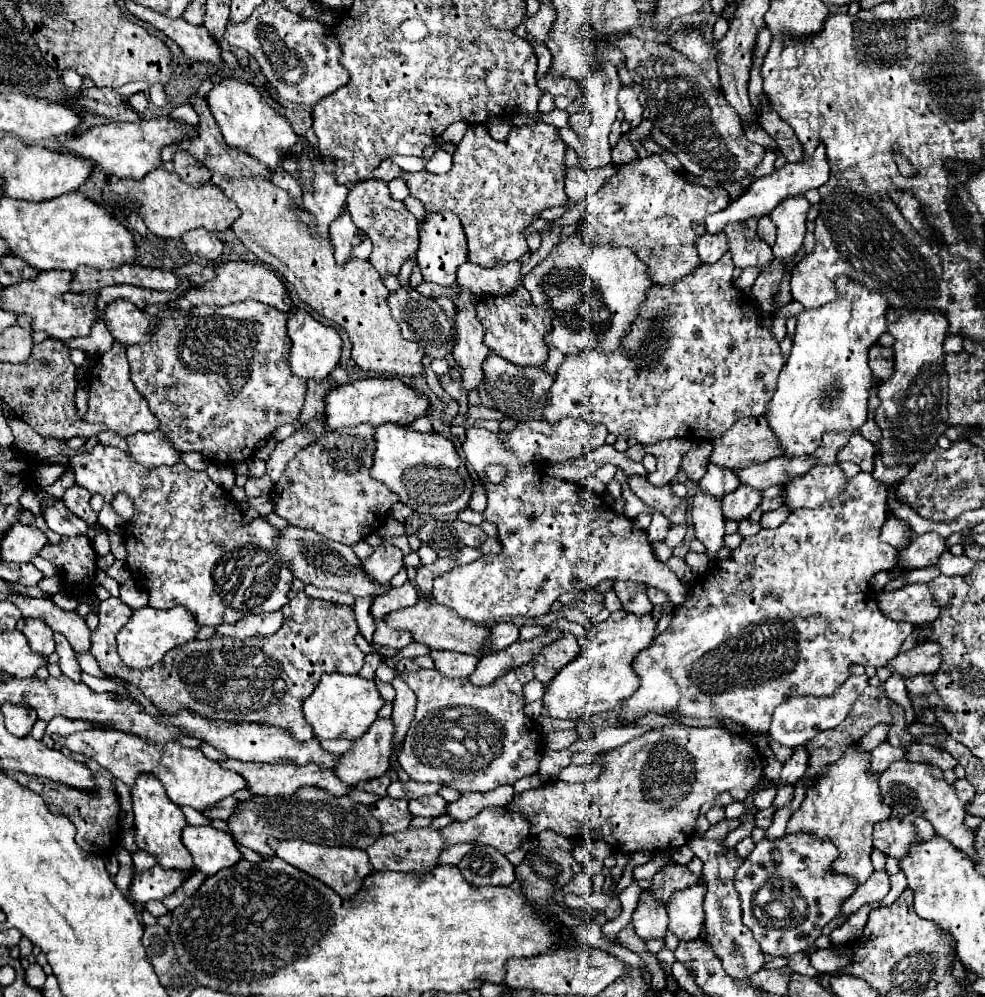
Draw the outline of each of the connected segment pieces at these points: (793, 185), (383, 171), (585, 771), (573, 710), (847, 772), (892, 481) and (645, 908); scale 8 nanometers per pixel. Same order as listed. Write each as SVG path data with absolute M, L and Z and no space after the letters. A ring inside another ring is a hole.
M819 144L819 148L811 156L805 154L803 160L799 160L799 164L785 164L783 168L775 170L773 174L755 180L741 198L731 202L725 210L707 216L705 218L705 228L707 228L709 234L717 234L731 222L745 222L749 216L759 216L759 218L767 216L783 198L803 194L803 192L807 192L811 188L821 188L829 180L829 174L831 172L829 172L829 162L827 162L825 148L823 148L823 144Z
M384 160L381 166L373 172L373 178L379 178L384 182L390 182L391 180L399 177L401 168L393 163L391 160Z
M603 754L595 756L595 762L593 762L589 768L587 768L587 766L575 766L575 764L569 764L567 768L563 768L563 770L559 772L557 780L561 780L561 782L585 782L585 780L597 778L599 772L601 772L599 762L603 762L601 756L603 756Z
M627 610L613 612L605 622L587 628L587 644L571 664L567 664L545 688L543 704L553 718L577 720L613 710L639 688L639 676L633 670L633 658L653 644L657 622L651 614L637 616Z
M857 744L847 748L847 752L835 764L831 764L831 768L827 768L827 772L823 772L823 776L819 776L817 784L811 790L807 790L807 796L805 796L801 808L787 822L787 832L803 830L803 832L813 832L821 840L831 840L841 852L841 856L833 862L833 870L841 872L845 876L851 876L857 884L863 884L873 874L873 864L869 858L871 850L873 850L873 838L871 838L873 826L879 820L887 820L891 814L891 808L885 806L881 790L879 790L879 774L873 774L869 768L869 756L871 754L859 750Z
M875 452L875 470L873 476L875 480L879 480L879 484L883 484L887 490L897 490L897 486L903 482L903 478L911 472L911 468L907 466L899 466L899 468L887 468L883 464L883 460L879 460L879 452Z
M641 892L639 906L633 914L633 926L641 940L665 938L667 932L667 910L649 892Z

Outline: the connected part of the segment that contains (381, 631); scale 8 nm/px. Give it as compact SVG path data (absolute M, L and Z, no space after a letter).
M379 622L375 630L375 644L379 646L389 646L395 650L405 648L409 642L413 642L411 634L407 630L395 630L387 622Z

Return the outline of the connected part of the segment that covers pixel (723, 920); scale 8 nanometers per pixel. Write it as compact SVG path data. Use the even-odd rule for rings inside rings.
M693 836L689 848L695 852L697 858L703 860L703 882L707 886L705 894L705 938L711 942L715 954L721 958L725 972L731 978L747 980L755 972L759 972L765 964L763 952L759 944L753 940L751 930L741 922L741 908L739 908L739 894L735 890L735 872L743 858L735 852L735 848L727 848L723 840L703 840Z

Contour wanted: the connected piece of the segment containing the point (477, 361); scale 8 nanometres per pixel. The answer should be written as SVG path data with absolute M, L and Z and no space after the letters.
M463 286L459 288L459 296L455 298L455 328L457 328L457 344L455 344L455 360L461 364L461 382L467 392L475 390L483 380L481 364L489 354L489 348L483 344L483 328L475 316L475 306L471 304L471 292Z

